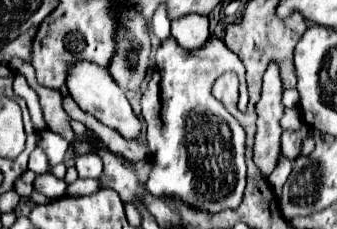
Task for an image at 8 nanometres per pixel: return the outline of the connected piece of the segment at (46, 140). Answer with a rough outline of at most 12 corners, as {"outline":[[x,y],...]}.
{"outline":[[39,134],[51,164],[63,162],[67,142],[57,134]]}

